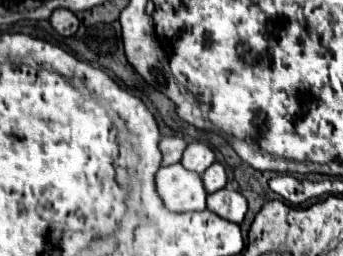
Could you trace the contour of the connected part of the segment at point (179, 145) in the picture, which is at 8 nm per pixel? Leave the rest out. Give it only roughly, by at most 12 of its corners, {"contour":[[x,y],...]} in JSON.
{"contour":[[181,136],[161,138],[161,166],[177,164],[187,142]]}

